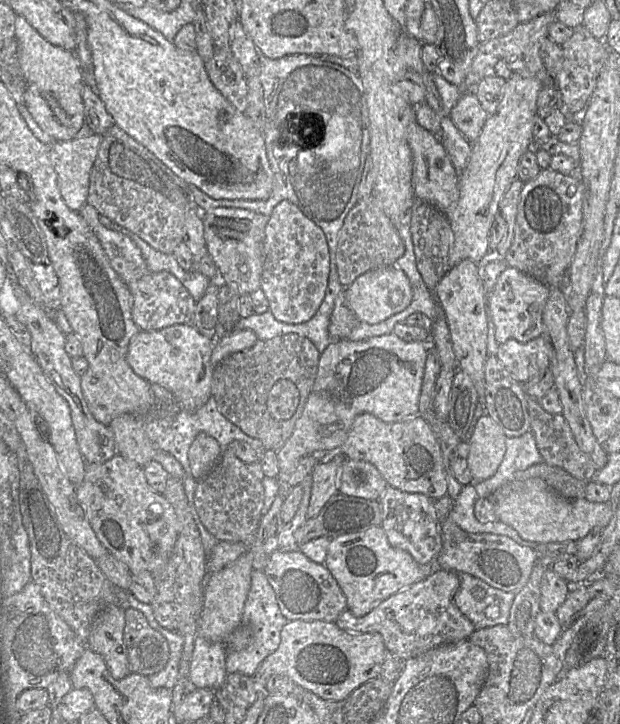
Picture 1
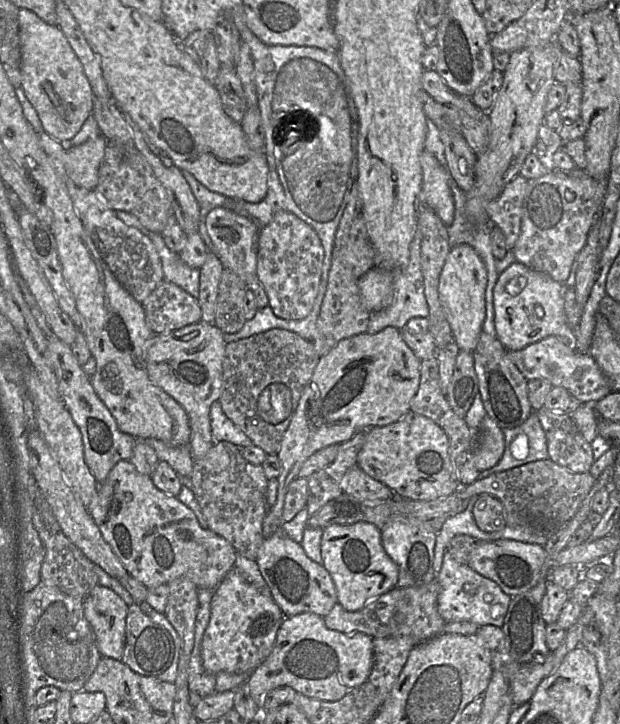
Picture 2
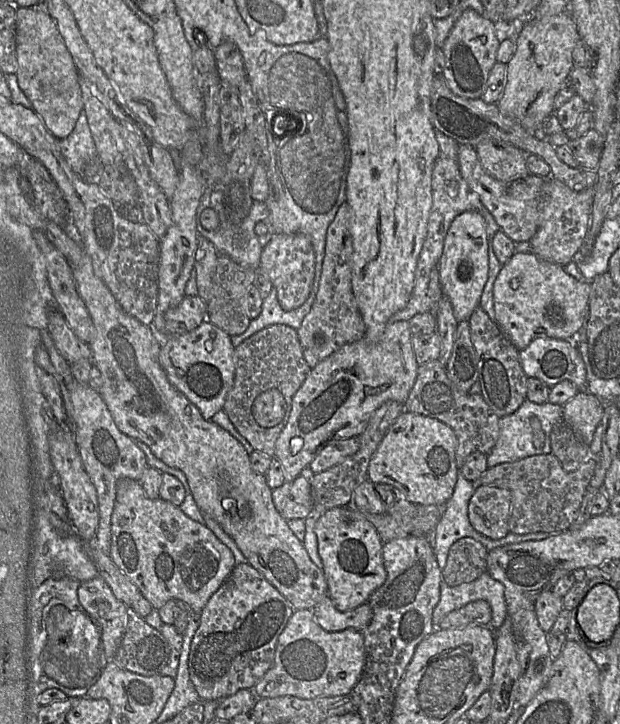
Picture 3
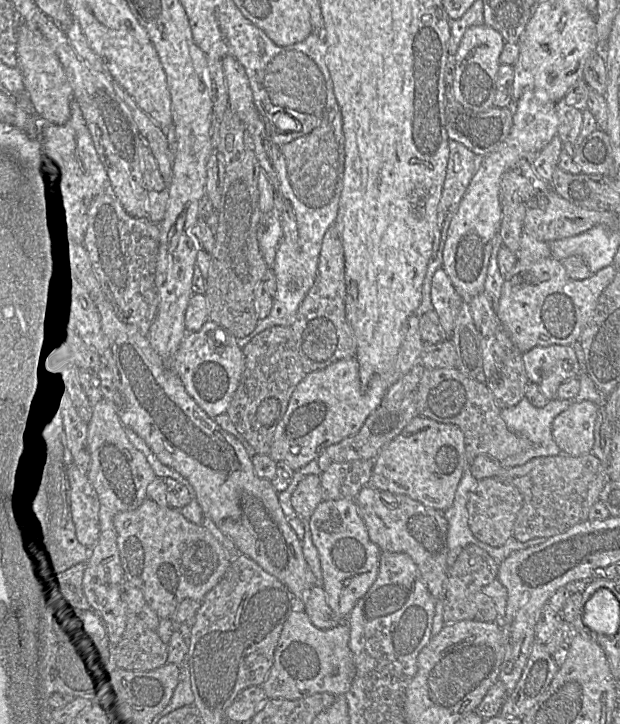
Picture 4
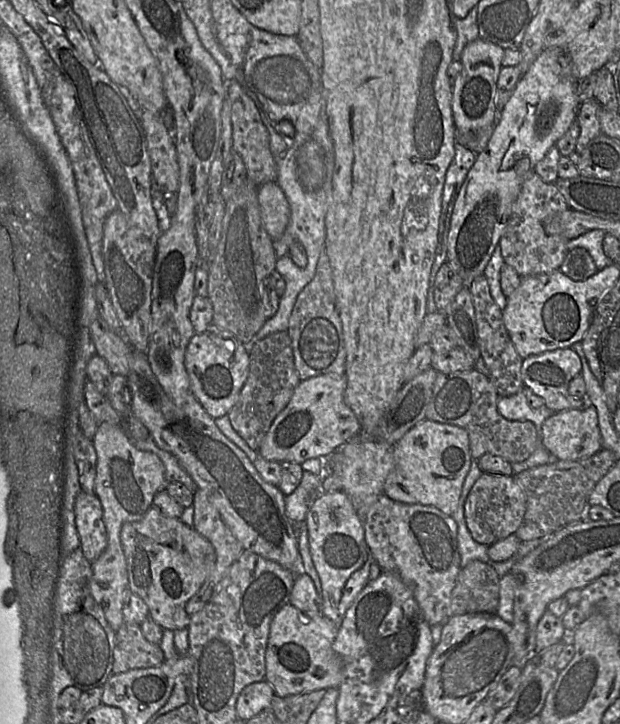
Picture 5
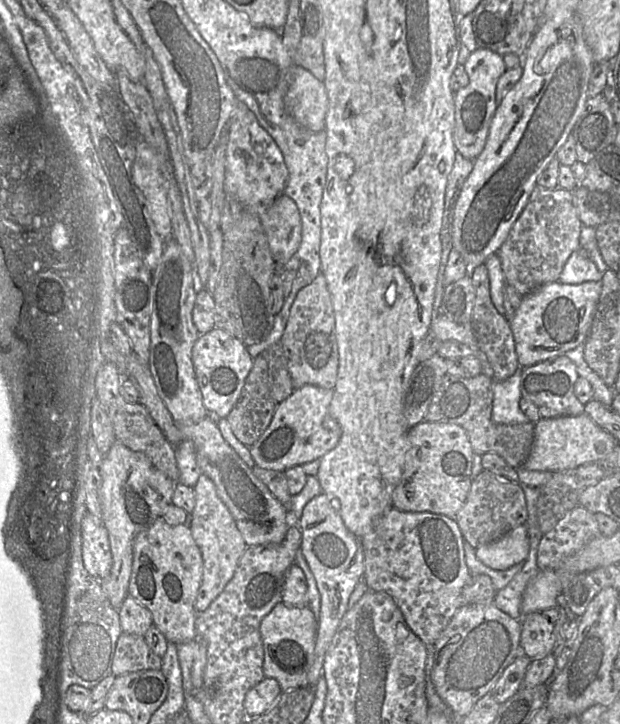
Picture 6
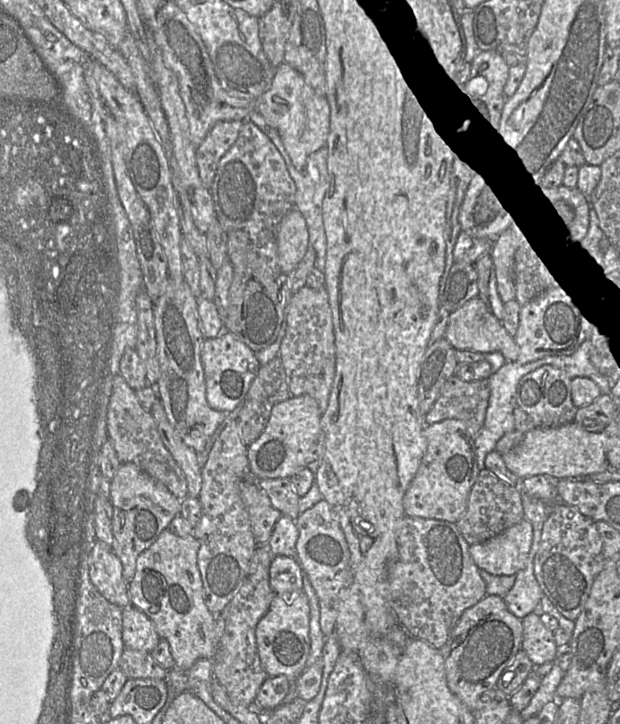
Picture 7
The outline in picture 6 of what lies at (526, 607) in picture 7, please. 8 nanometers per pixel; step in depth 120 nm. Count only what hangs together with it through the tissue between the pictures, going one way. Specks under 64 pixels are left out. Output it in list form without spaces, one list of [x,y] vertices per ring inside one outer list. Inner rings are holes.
[[[530,547],[522,569],[504,588],[497,591],[494,598],[494,604],[501,611],[520,621],[523,617],[521,611],[523,592],[529,581],[536,576],[539,571],[537,566],[537,552],[538,547],[537,549]]]

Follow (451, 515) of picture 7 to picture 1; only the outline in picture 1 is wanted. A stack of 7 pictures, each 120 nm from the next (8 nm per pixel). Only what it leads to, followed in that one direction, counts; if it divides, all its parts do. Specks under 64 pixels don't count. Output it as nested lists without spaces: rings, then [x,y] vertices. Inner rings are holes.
[[[370,413],[357,415],[340,452],[349,459],[369,462],[387,484],[400,491],[421,493],[433,500],[447,494],[447,481],[439,442],[419,415],[398,422],[384,422]]]

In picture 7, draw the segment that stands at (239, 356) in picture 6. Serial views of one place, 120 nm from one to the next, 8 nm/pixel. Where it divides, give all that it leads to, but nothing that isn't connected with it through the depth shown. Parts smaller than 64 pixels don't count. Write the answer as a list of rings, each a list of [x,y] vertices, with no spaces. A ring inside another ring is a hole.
[[[226,330],[217,337],[204,340],[201,362],[204,369],[207,402],[211,408],[225,413],[233,411],[244,401],[251,382],[261,366],[255,352]]]

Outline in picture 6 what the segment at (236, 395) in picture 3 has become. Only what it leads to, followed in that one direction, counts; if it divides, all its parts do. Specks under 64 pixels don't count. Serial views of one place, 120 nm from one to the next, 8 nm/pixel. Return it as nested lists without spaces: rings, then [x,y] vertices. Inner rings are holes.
[[[279,341],[253,358],[252,369],[245,380],[239,399],[226,417],[237,439],[247,447],[252,446],[269,426],[278,405],[293,391],[287,358]]]

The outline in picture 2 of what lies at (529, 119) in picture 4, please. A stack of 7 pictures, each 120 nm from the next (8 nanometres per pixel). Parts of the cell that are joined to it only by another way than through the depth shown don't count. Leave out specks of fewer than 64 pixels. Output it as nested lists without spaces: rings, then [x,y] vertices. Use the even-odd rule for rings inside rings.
[[[464,243],[452,247],[440,274],[438,292],[453,338],[460,350],[473,353],[483,331],[486,285],[487,270],[475,249]]]

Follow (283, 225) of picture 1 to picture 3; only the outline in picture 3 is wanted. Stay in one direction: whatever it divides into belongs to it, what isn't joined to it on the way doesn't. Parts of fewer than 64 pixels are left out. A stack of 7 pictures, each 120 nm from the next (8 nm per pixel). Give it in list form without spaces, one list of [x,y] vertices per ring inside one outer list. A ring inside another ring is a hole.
[[[273,233],[265,246],[258,271],[269,278],[285,311],[300,307],[308,298],[315,275],[315,253],[308,236],[302,233]]]

